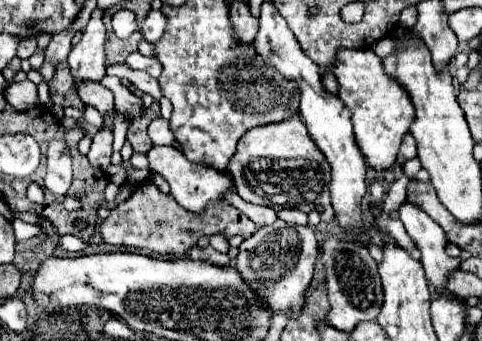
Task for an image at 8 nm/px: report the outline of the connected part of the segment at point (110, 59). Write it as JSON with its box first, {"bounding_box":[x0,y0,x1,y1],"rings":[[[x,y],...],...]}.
{"bounding_box":[105,22,143,66],"rings":[[[107,22],[107,42],[105,42],[105,52],[107,52],[107,66],[111,64],[123,64],[125,58],[137,50],[139,42],[143,42],[143,34],[141,32],[133,32],[131,38],[127,40],[119,40],[113,30],[111,30],[111,22]]]}

